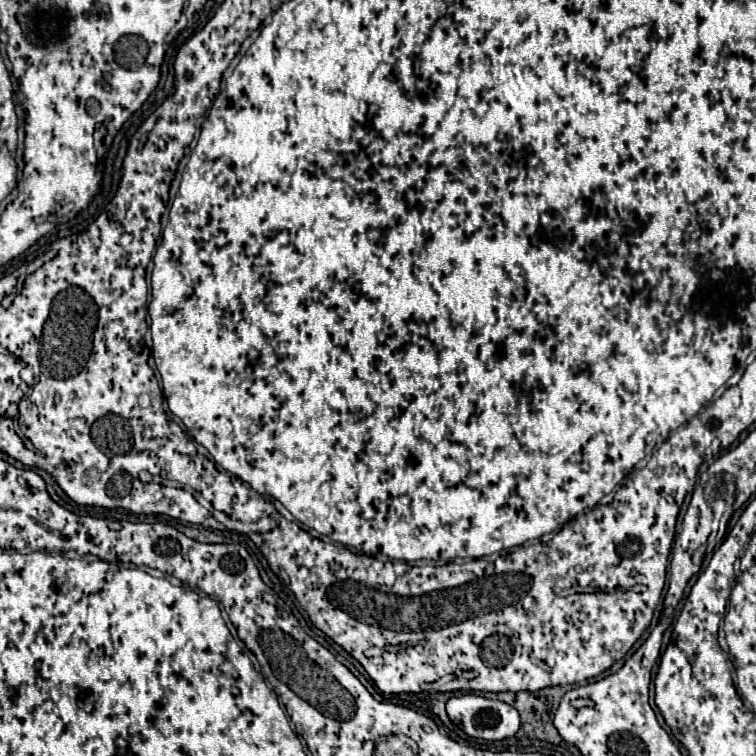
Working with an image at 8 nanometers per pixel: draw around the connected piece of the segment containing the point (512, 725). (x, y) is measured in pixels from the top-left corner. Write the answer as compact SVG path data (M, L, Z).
M476 693L452 697L446 703L446 711L452 723L458 725L466 735L486 741L514 737L520 729L520 715L512 705L486 699Z

